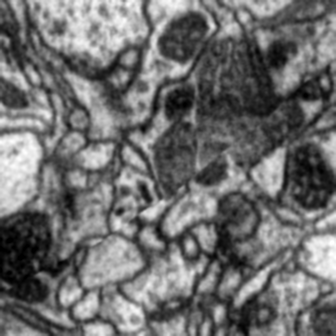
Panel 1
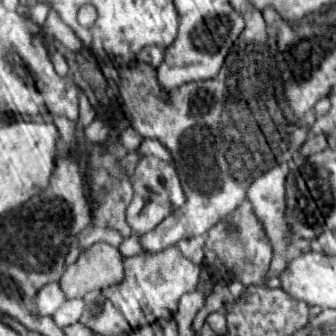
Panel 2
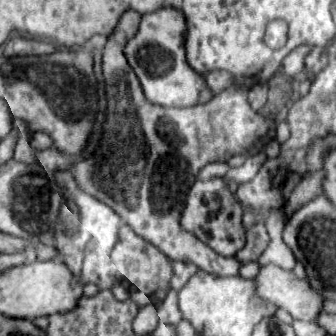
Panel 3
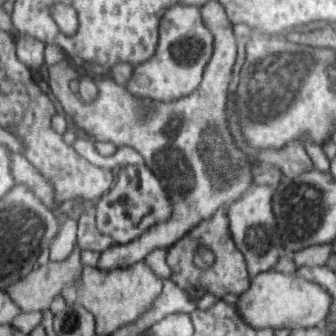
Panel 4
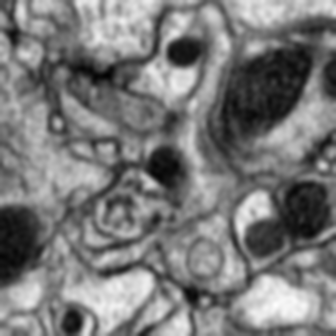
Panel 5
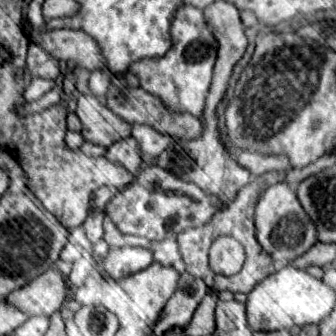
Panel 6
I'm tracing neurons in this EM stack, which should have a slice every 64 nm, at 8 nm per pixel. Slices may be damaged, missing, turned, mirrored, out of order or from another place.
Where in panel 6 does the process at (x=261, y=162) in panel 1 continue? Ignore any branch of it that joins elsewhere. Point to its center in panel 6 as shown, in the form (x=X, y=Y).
(x=284, y=229)

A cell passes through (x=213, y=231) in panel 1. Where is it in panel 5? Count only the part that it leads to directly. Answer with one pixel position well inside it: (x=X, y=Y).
(x=154, y=259)

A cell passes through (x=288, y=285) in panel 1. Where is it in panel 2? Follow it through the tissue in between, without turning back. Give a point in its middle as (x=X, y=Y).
(x=258, y=329)

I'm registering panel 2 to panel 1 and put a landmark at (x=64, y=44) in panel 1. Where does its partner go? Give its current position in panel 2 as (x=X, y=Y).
(x=93, y=34)

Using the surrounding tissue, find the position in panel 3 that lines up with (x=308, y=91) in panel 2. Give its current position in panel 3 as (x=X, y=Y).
(x=58, y=119)

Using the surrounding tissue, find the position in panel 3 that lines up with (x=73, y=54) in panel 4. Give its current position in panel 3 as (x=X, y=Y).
(x=271, y=64)

